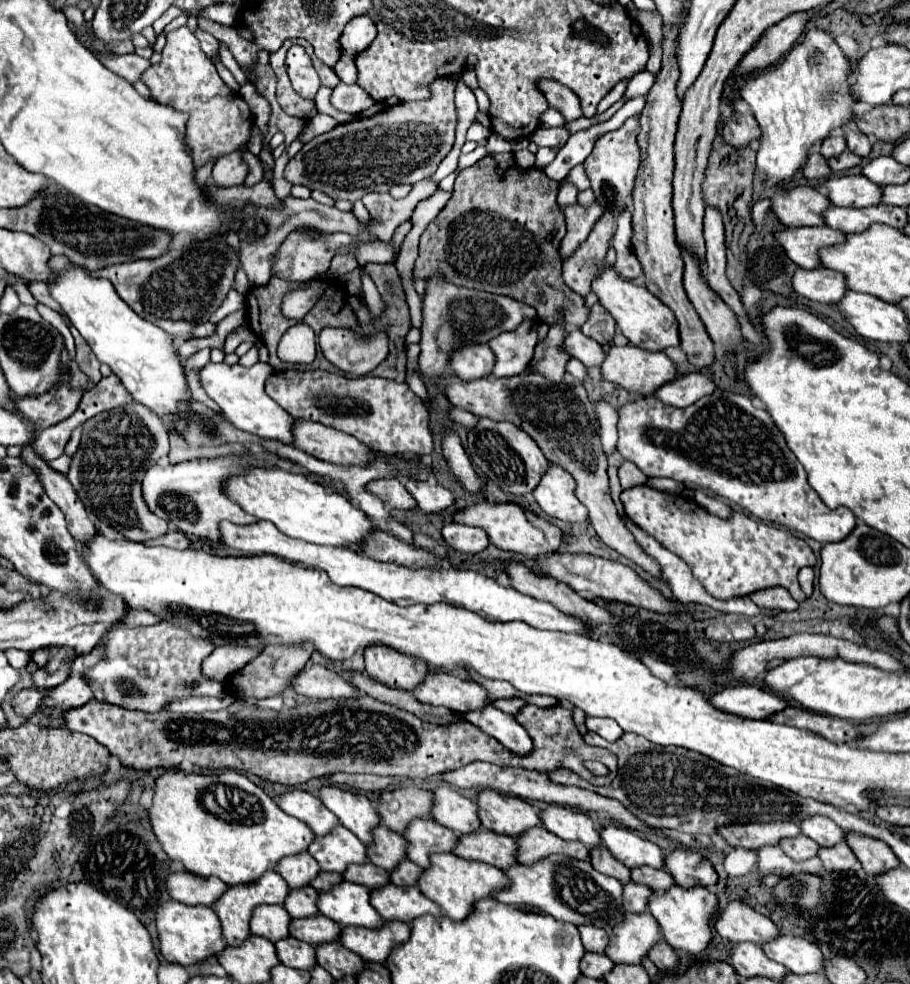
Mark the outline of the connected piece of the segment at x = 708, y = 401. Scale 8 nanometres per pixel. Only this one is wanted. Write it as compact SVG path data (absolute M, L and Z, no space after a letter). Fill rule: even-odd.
M716 390L700 398L680 414L668 414L656 396L644 396L618 408L618 444L624 460L634 462L650 478L672 478L700 486L716 496L746 508L754 518L772 522L828 544L844 540L856 528L856 516L848 508L830 510L810 488L804 466L786 446L784 434L764 408L756 408L748 396Z

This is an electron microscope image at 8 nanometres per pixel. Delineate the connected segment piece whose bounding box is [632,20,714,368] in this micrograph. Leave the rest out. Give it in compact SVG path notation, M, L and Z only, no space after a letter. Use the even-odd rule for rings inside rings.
M682 22L676 26L664 26L662 28L662 70L656 76L654 86L648 92L646 106L640 114L640 134L638 134L638 146L640 146L640 168L636 174L634 184L634 214L632 214L632 246L636 252L638 262L644 270L646 288L656 294L676 316L680 324L680 348L684 350L690 364L696 368L706 368L714 364L714 344L692 308L692 304L686 298L686 290L682 288L682 252L676 246L674 236L674 214L672 214L672 172L674 172L674 138L678 130L678 118L682 112L682 100L676 94L676 82L680 78L680 66L678 66L678 36Z

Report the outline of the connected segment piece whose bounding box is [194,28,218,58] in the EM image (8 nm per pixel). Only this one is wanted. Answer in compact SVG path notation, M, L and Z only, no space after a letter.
M196 28L196 30L194 30L194 36L198 38L200 48L204 50L204 54L208 54L210 58L212 58L212 56L218 56L218 40L212 38L212 34L204 32L202 28Z

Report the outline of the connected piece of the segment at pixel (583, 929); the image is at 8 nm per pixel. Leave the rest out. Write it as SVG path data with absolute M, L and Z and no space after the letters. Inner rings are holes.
M582 924L578 926L580 936L582 936L582 944L588 952L604 952L604 946L608 944L608 934L602 928L596 928L592 924Z

